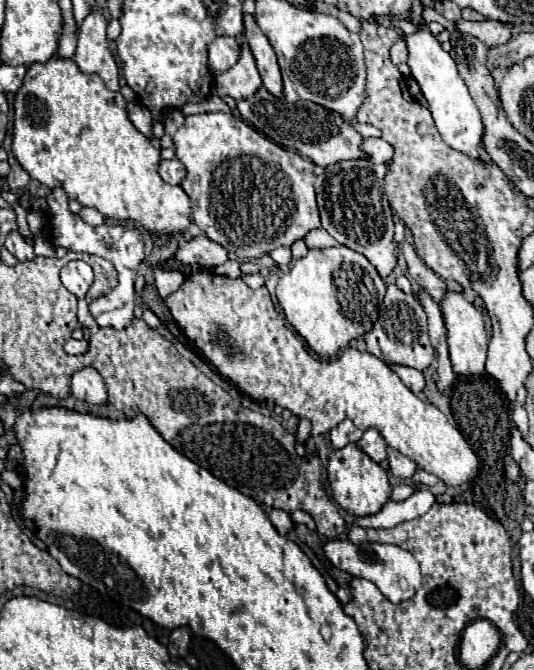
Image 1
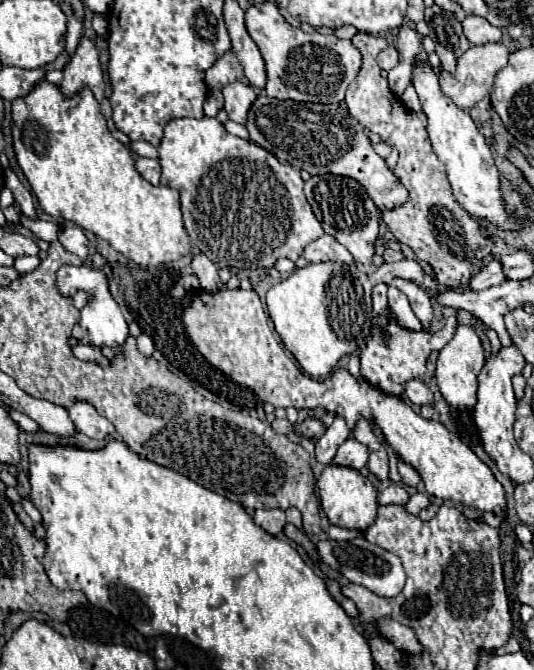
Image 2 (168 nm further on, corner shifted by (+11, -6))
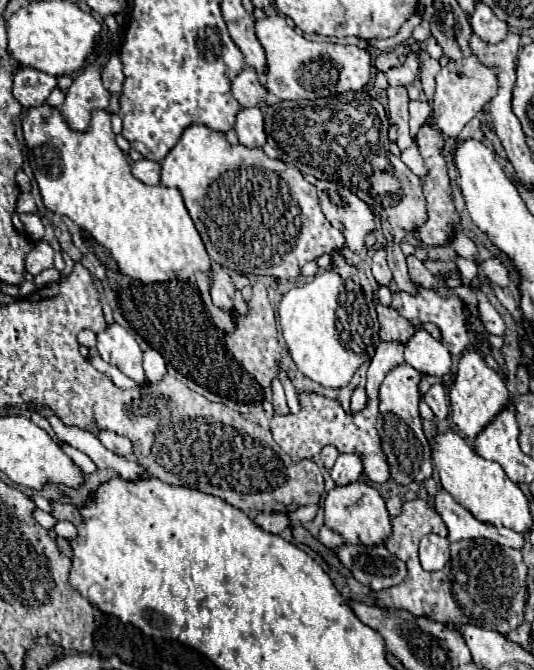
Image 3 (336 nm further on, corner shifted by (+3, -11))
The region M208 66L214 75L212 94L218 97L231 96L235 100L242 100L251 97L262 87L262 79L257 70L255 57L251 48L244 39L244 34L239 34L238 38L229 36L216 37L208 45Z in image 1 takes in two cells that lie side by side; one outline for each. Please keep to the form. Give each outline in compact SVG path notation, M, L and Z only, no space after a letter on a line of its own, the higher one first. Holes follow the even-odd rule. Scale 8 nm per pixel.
M244 34L238 35L239 60L226 73L214 75L212 94L218 97L231 96L235 100L251 97L262 87L262 79L257 70L255 57L244 39Z
M216 37L208 45L208 66L213 75L226 73L239 60L238 38Z

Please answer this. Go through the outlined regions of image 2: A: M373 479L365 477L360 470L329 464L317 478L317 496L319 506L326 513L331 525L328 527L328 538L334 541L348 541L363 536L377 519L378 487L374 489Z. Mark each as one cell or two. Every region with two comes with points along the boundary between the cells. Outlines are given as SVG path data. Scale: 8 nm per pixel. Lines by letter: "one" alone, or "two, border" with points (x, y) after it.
A: two, border (331, 525), (336, 524), (362, 532)

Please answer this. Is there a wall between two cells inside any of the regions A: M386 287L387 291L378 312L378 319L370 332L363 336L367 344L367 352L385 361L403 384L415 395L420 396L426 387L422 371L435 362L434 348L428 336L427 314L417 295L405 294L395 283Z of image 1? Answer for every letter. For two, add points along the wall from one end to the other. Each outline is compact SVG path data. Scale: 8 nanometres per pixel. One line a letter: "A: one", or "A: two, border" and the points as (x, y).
A: two, border (388, 364), (390, 362), (405, 364), (412, 368), (417, 368), (421, 372)

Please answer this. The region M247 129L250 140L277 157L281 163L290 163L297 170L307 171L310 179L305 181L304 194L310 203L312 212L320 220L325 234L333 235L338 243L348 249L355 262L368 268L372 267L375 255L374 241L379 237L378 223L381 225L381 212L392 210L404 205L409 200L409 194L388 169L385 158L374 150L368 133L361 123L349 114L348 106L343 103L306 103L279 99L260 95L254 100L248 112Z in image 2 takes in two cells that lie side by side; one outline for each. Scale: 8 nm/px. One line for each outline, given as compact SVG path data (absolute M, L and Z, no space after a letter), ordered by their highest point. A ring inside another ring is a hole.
M260 95L248 112L247 129L250 140L277 157L281 163L290 163L297 170L307 171L312 176L339 175L358 181L368 198L380 212L404 205L409 194L388 169L385 158L374 150L368 133L361 123L349 114L343 103L306 103Z
M339 175L311 176L305 181L304 194L312 212L320 220L325 234L333 235L338 243L348 249L355 262L372 267L375 255L374 241L379 237L378 223L381 225L381 212L368 198L368 194L358 181Z

